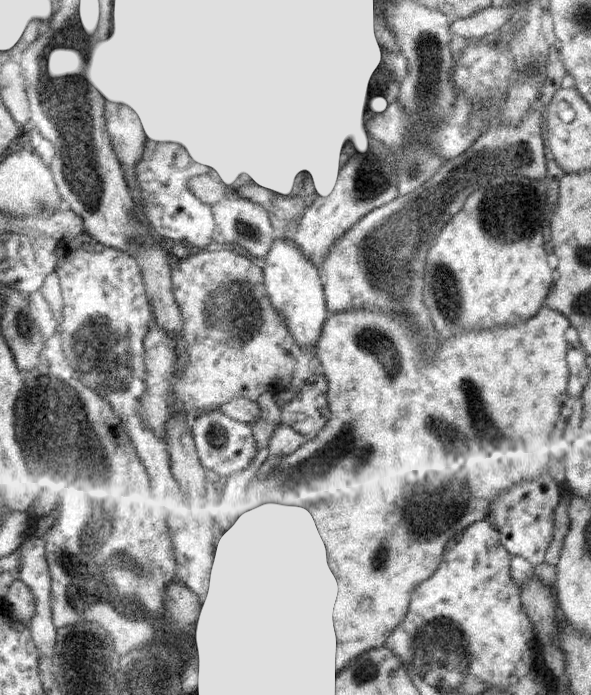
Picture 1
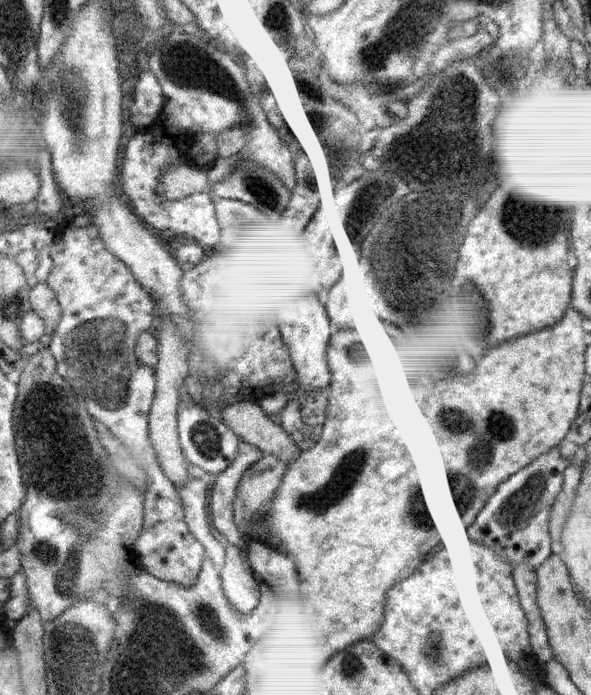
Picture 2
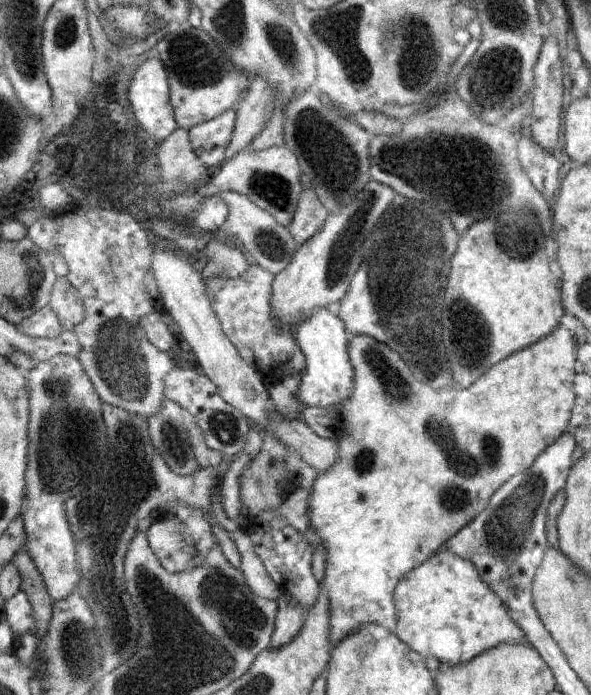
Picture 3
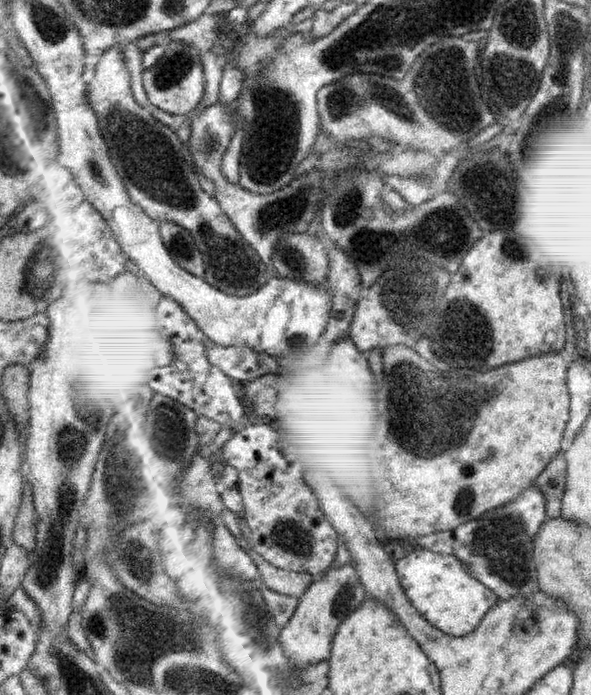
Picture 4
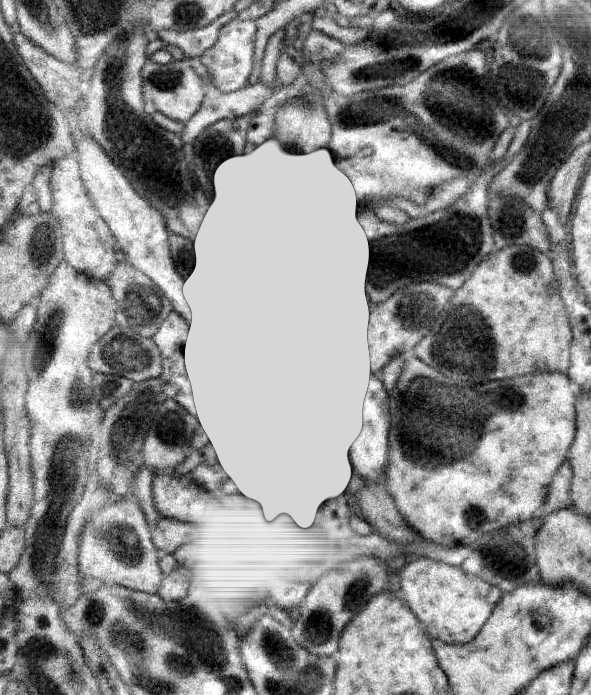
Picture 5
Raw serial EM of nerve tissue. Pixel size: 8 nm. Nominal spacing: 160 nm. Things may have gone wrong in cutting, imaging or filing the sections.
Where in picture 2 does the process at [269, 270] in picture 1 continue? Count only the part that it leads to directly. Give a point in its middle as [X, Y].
[306, 330]

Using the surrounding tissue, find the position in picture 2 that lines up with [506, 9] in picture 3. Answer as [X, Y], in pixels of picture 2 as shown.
[525, 1]

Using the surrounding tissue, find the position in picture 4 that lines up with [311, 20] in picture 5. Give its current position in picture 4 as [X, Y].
[307, 13]

